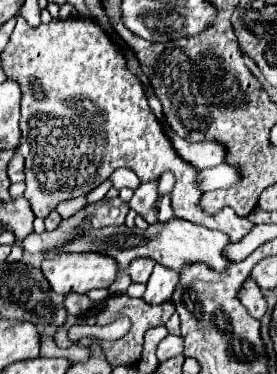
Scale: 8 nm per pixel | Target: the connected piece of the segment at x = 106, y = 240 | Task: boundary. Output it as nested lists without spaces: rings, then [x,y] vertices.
[[[174,218],[166,224],[156,222],[156,224],[148,226],[146,230],[140,230],[140,228],[130,230],[126,226],[108,226],[108,228],[100,228],[100,230],[88,230],[82,236],[58,246],[56,250],[58,252],[98,252],[98,254],[106,254],[106,256],[114,258],[118,264],[118,274],[108,290],[112,296],[118,296],[118,294],[124,294],[126,288],[132,284],[126,268],[134,258],[152,258],[156,264],[162,264],[172,270],[180,270],[180,266],[186,266],[188,262],[204,262],[204,264],[212,266],[214,270],[224,270],[226,266],[230,266],[230,262],[222,256],[224,246],[228,246],[226,234]]]

